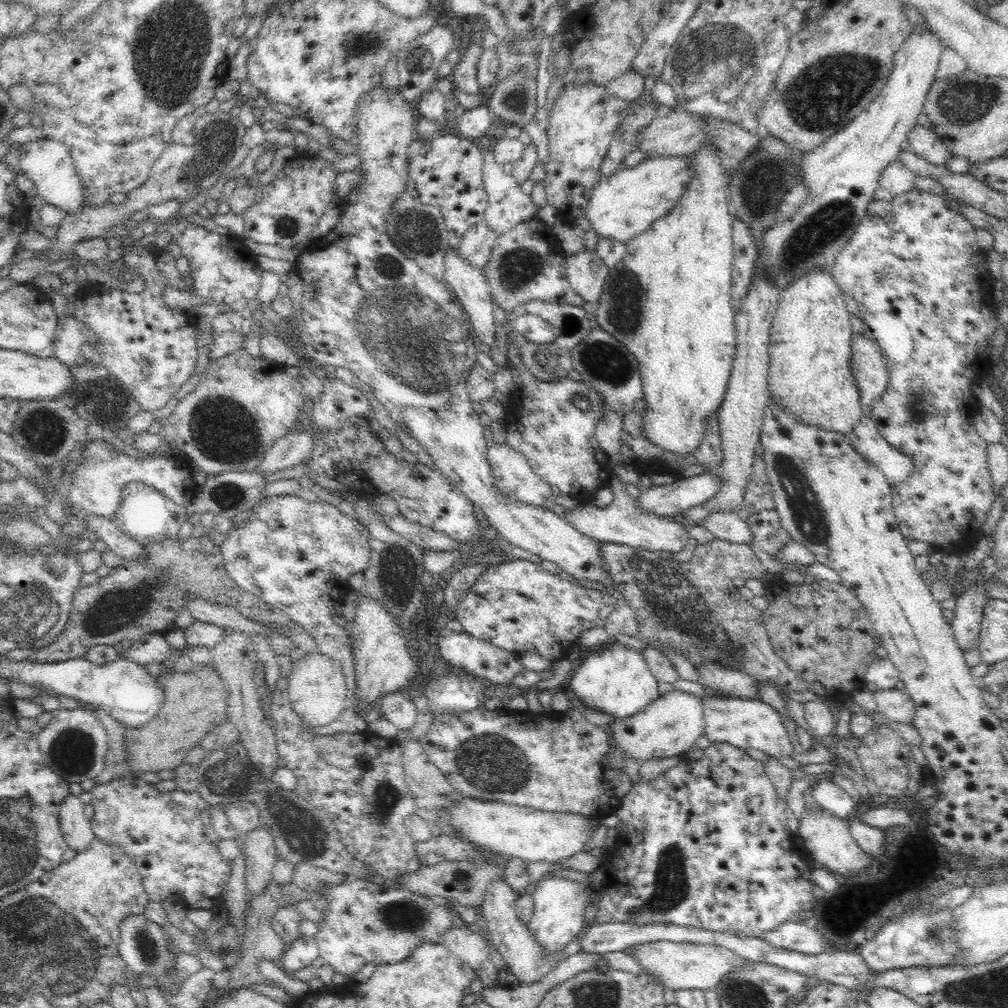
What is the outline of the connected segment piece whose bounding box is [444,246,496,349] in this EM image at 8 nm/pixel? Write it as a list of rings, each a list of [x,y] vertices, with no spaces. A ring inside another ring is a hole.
[[[452,246],[445,254],[444,281],[457,296],[458,302],[461,303],[463,310],[466,312],[466,317],[469,319],[474,337],[478,338],[480,343],[492,349],[496,341],[496,325],[494,315],[492,314],[493,296],[487,288],[482,270],[470,265],[464,257],[458,255],[455,246]]]

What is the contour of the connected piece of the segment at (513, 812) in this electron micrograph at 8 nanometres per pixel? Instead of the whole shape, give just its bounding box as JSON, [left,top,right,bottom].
[444,797,599,863]

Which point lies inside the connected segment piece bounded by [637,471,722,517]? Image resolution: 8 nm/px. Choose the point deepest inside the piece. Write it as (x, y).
(673, 499)

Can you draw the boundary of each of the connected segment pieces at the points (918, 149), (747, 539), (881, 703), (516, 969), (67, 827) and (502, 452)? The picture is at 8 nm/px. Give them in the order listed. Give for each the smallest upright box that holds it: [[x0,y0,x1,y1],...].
[[907,125,952,165],[695,510,753,544],[873,687,915,724],[481,880,580,985],[59,794,95,852],[487,442,557,509]]

